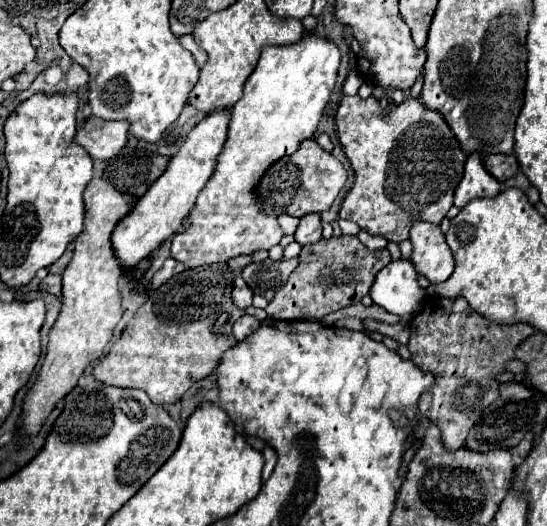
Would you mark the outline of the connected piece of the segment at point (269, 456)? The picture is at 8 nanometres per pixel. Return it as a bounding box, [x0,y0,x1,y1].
[262,445,276,481]

